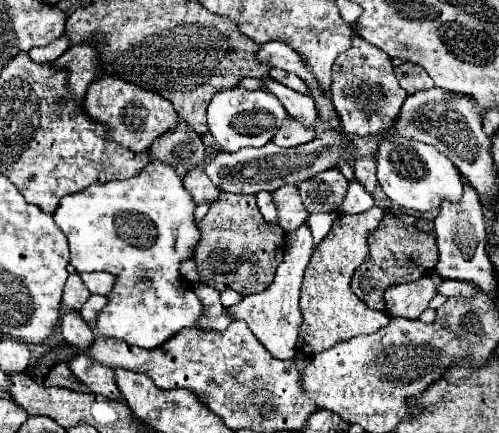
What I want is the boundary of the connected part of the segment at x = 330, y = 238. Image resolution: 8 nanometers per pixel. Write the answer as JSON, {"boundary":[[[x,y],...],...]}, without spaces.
{"boundary":[[[374,206],[362,214],[352,216],[338,216],[328,232],[328,236],[320,242],[316,252],[312,254],[302,282],[302,296],[300,296],[300,310],[304,316],[300,336],[298,336],[298,350],[306,356],[314,356],[338,342],[350,340],[360,334],[372,334],[384,328],[390,318],[386,312],[370,310],[352,290],[350,278],[354,270],[368,258],[368,232],[372,232],[384,216],[384,210]]]}

